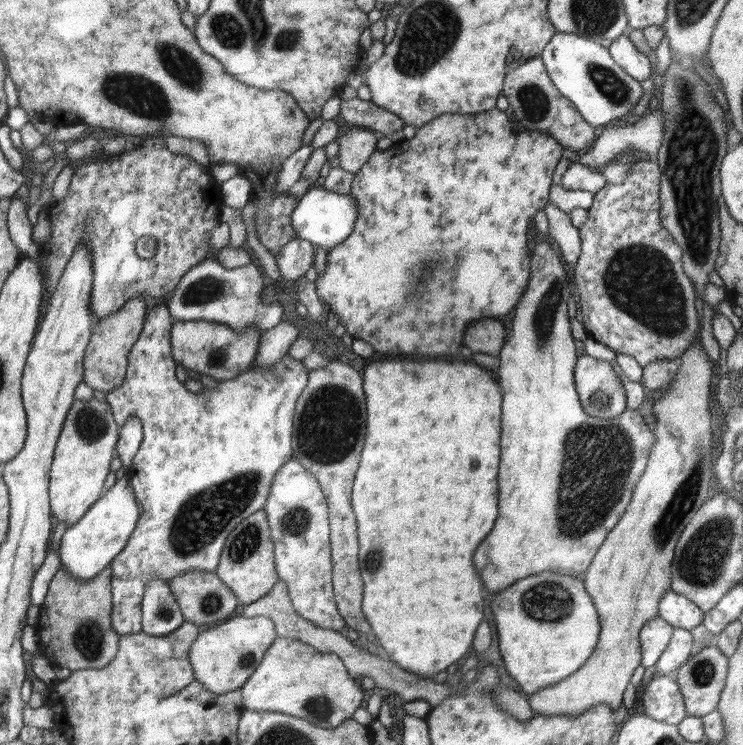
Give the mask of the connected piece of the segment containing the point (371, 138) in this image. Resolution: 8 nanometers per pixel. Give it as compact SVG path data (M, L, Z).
M359 126L350 127L344 136L336 139L339 144L339 167L356 174L377 149L378 139L376 132Z

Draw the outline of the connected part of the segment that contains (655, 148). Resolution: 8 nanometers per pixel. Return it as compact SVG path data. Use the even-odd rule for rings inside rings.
M659 109L651 111L648 115L640 117L634 123L622 123L622 126L610 125L595 138L594 146L590 147L589 152L581 156L580 162L588 168L598 168L607 163L613 162L620 158L624 149L630 147L632 150L641 150L647 152L653 159L659 151L661 142L664 140L664 117L663 112Z

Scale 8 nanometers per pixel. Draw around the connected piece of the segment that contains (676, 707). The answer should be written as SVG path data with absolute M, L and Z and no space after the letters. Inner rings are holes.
M655 674L640 699L644 715L660 722L678 727L688 716L682 693L673 675Z

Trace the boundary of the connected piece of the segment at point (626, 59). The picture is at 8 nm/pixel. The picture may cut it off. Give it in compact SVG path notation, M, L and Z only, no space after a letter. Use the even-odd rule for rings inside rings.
M622 35L613 40L608 50L616 64L621 66L629 77L635 78L638 82L652 78L654 71L650 60L636 49L628 35Z

